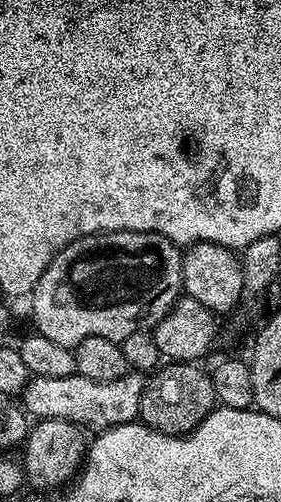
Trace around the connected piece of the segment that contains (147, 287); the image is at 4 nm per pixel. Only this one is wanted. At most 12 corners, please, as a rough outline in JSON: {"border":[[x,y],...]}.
{"border":[[71,242],[32,290],[35,333],[123,342],[182,296],[181,247]]}

